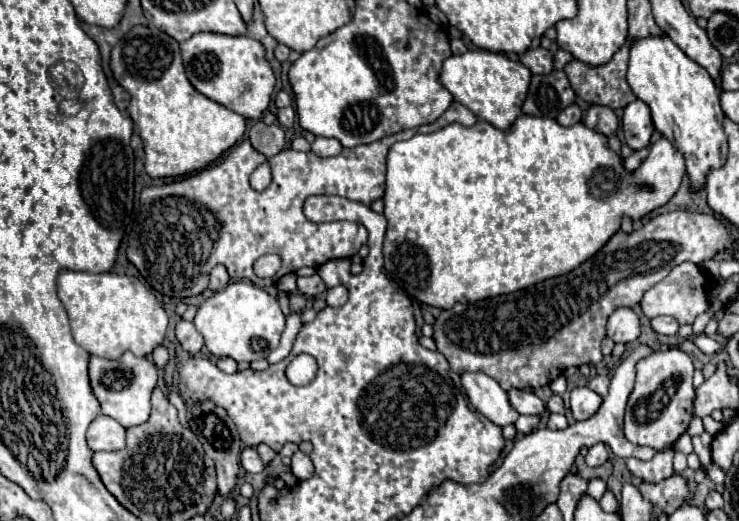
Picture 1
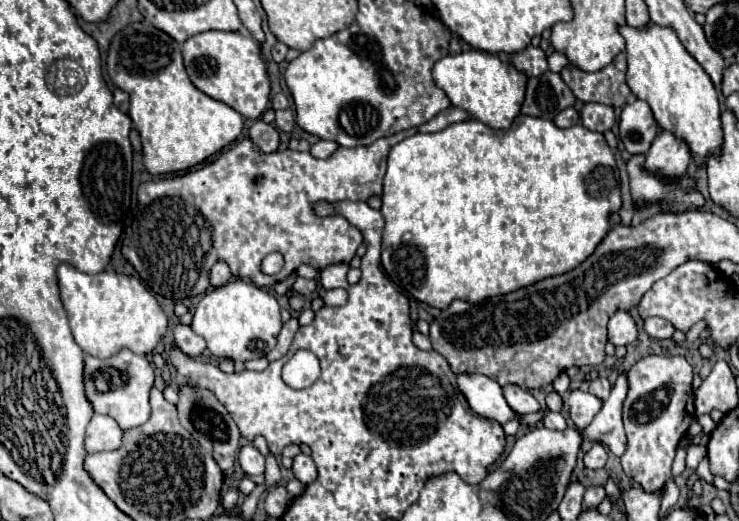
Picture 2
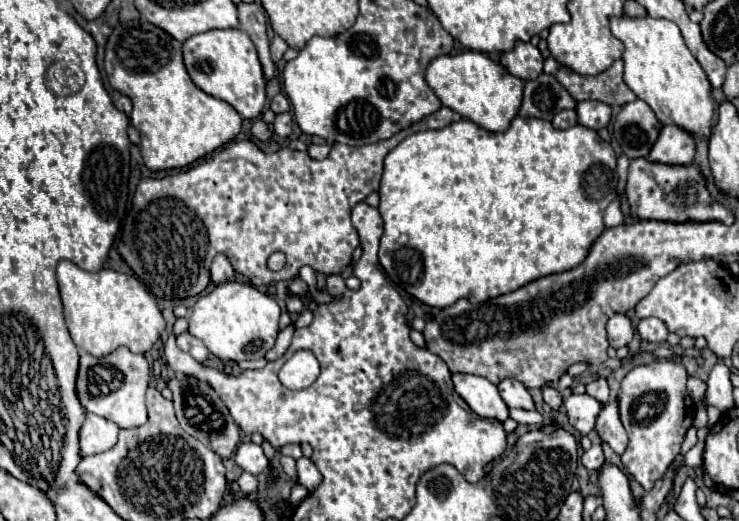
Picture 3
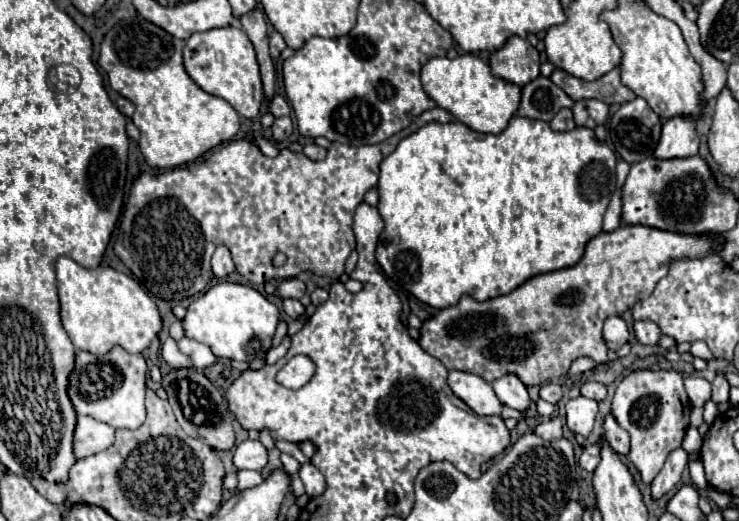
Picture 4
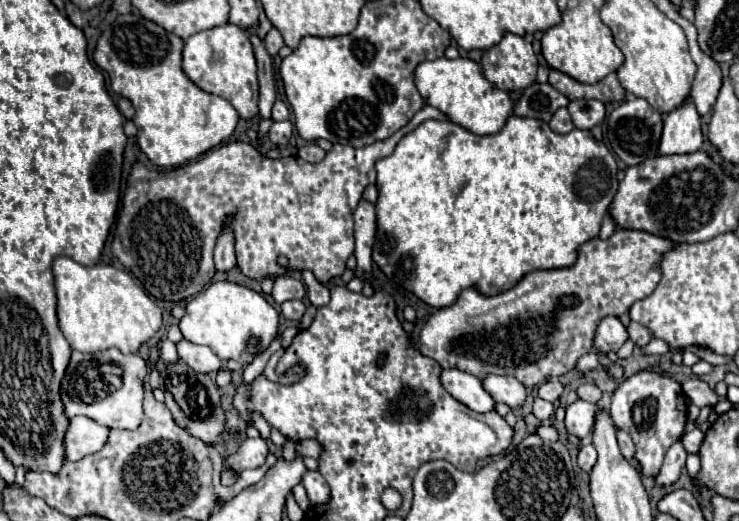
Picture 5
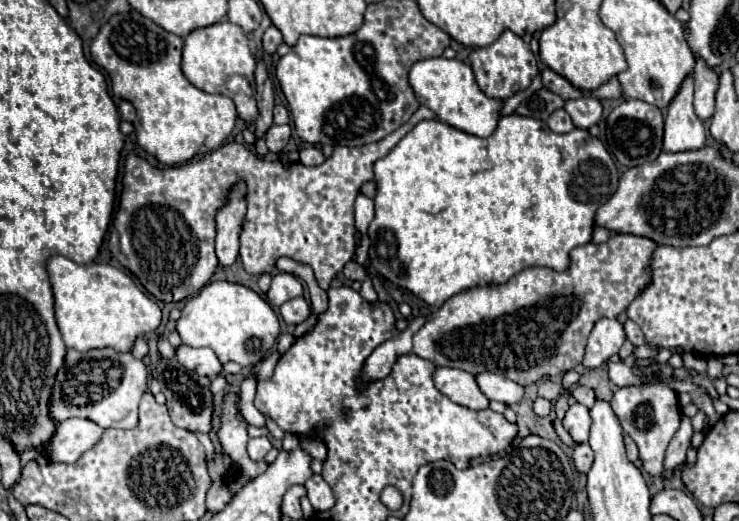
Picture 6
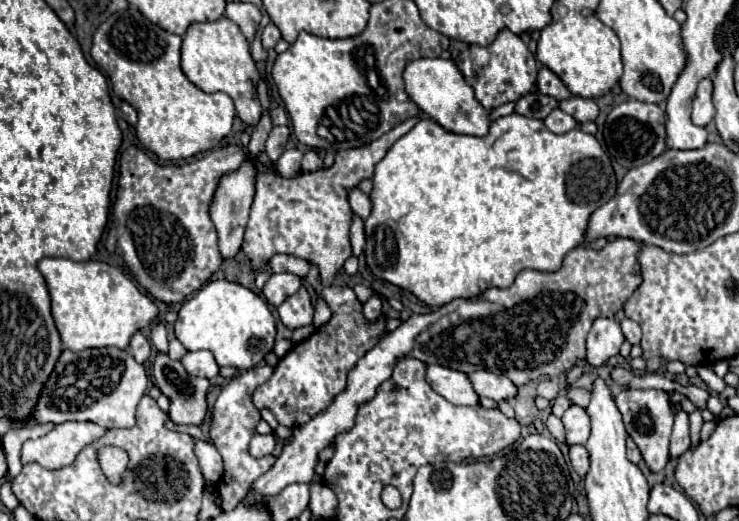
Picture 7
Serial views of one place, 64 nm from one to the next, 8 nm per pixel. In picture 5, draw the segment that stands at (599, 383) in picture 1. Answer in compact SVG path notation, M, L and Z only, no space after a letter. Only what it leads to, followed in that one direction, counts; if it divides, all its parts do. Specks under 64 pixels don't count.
M590 382L580 384L578 390L576 390L576 394L578 394L580 400L586 400L586 402L590 402L590 404L596 404L596 402L602 398L602 392L598 390L598 386L594 386L594 384L590 384Z

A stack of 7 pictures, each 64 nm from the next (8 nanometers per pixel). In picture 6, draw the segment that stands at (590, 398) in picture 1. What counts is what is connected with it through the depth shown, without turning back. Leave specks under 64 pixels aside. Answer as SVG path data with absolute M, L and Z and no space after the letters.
M572 404L564 416L564 428L572 436L574 442L586 442L588 440L588 428L590 428L590 416L588 408L582 404Z

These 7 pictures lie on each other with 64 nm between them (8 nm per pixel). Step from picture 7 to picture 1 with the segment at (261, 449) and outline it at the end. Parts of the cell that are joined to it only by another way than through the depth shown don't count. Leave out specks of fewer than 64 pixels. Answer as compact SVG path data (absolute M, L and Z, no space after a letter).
M244 448L242 450L242 468L246 470L246 472L250 472L250 474L256 474L256 472L262 472L264 470L264 462L262 462L262 458L258 456L258 452L256 452L256 448Z

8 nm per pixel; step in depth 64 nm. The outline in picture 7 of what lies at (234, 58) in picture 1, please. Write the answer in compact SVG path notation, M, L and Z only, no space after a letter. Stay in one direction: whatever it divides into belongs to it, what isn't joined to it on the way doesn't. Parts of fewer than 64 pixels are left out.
M226 16L214 22L194 22L182 38L182 70L190 82L204 92L224 92L234 100L236 114L248 126L256 126L264 108L256 94L256 78L260 78L250 56L250 44L244 40L240 28Z

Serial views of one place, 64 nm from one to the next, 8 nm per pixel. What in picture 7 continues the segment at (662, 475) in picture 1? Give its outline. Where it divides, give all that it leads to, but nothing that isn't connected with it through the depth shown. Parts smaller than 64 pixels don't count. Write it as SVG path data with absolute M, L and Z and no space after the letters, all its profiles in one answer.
M624 390L616 396L616 406L624 418L626 432L640 448L648 468L652 472L660 472L668 462L668 440L672 432L674 414L670 410L670 400L664 390Z

